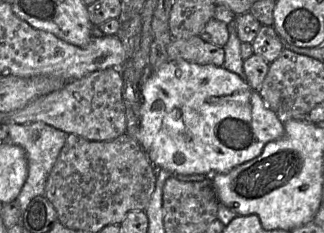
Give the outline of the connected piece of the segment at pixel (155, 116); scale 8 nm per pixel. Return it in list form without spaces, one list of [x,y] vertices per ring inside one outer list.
[[[169,60],[153,71],[141,88],[140,132],[137,142],[157,169],[173,175],[225,173],[258,157],[264,146],[284,135],[284,124],[266,107],[259,93],[223,66]]]

